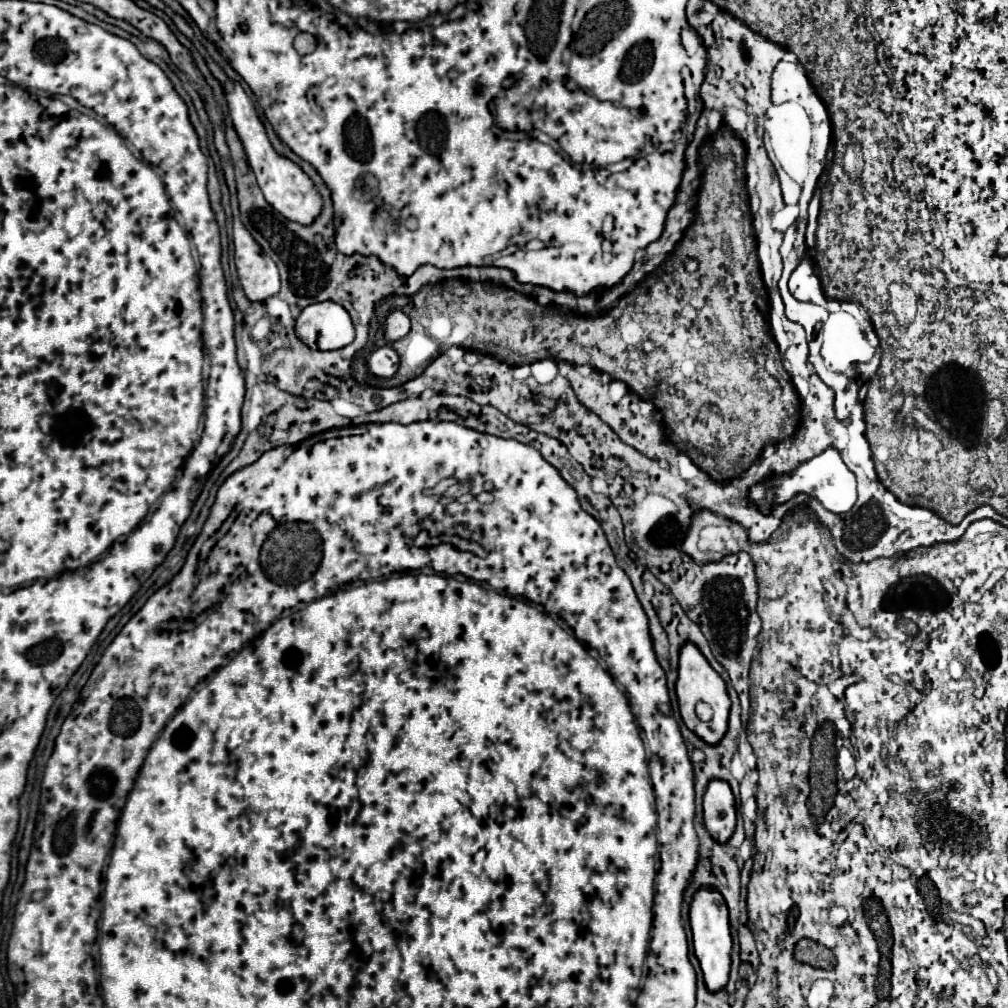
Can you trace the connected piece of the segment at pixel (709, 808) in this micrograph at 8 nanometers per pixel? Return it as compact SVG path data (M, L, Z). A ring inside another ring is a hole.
M712 779L706 787L702 807L708 833L718 843L726 843L736 827L736 803L730 785L722 779Z

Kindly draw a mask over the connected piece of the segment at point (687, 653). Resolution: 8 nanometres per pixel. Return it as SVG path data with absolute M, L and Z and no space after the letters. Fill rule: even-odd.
M686 643L680 649L680 667L678 667L678 681L676 681L676 695L678 695L678 705L680 705L680 715L682 721L690 731L694 731L698 737L704 741L710 741L712 745L722 739L722 733L726 733L728 727L728 711L730 711L730 699L726 693L726 685L722 677L710 667L706 657L700 653L700 649L694 643ZM698 701L704 701L712 707L712 717L710 721L698 719L694 707Z

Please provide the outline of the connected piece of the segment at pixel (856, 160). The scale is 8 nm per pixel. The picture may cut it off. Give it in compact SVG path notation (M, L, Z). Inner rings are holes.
M852 143L848 145L846 153L844 153L844 171L852 177L852 179L858 179L862 175L862 169L864 169L864 159L862 159L862 149L860 145Z

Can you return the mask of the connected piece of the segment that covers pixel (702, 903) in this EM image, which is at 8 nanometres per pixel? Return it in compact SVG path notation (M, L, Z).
M702 887L694 893L690 905L690 927L694 935L694 953L700 961L704 983L708 991L718 991L728 983L730 975L730 951L732 951L732 937L730 937L730 923L728 923L728 907L722 893Z

